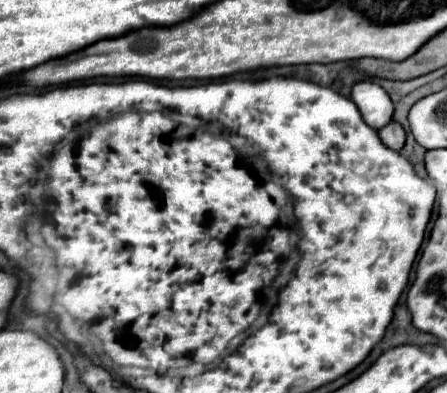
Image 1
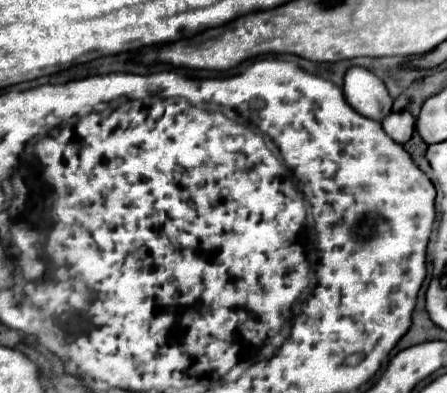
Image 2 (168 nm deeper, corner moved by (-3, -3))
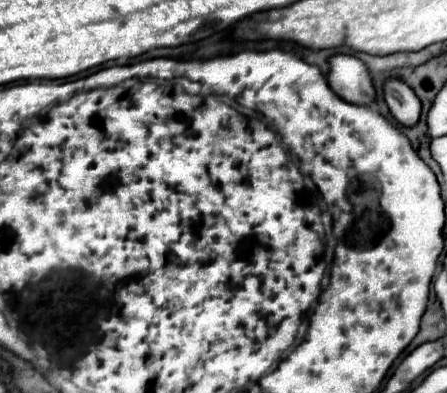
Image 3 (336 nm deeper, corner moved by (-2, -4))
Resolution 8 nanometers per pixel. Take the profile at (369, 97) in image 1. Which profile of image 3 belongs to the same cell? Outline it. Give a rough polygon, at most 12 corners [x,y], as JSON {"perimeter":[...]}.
{"perimeter":[[336,53],[328,85],[358,105],[374,103],[368,67],[358,57]]}

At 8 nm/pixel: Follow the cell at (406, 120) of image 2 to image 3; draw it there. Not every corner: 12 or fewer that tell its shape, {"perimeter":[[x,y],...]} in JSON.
{"perimeter":[[398,77],[384,81],[384,101],[404,127],[420,119],[420,99]]}

